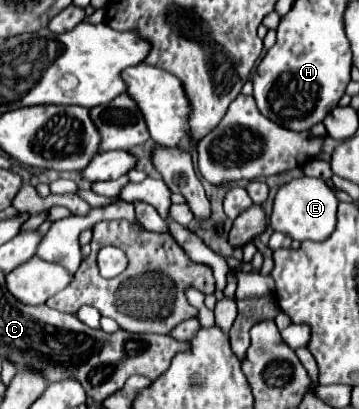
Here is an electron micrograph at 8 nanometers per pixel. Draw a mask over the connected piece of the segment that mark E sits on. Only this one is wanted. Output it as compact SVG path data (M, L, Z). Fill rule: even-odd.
M298 177L278 189L274 199L274 209L270 215L270 227L274 231L288 233L296 241L306 241L306 239L324 241L330 237L330 233L336 227L336 209L338 209L338 199L322 179Z

